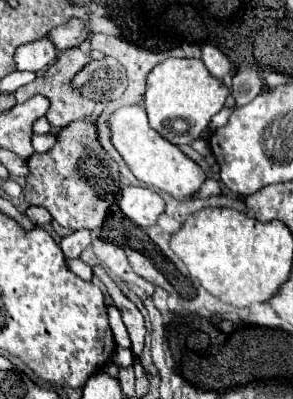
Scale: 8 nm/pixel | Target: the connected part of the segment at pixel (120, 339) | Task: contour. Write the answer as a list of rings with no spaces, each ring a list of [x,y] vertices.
[[[111,304],[108,306],[107,312],[115,343],[122,348],[130,349],[131,341],[127,329],[122,322],[119,310],[115,305]]]

